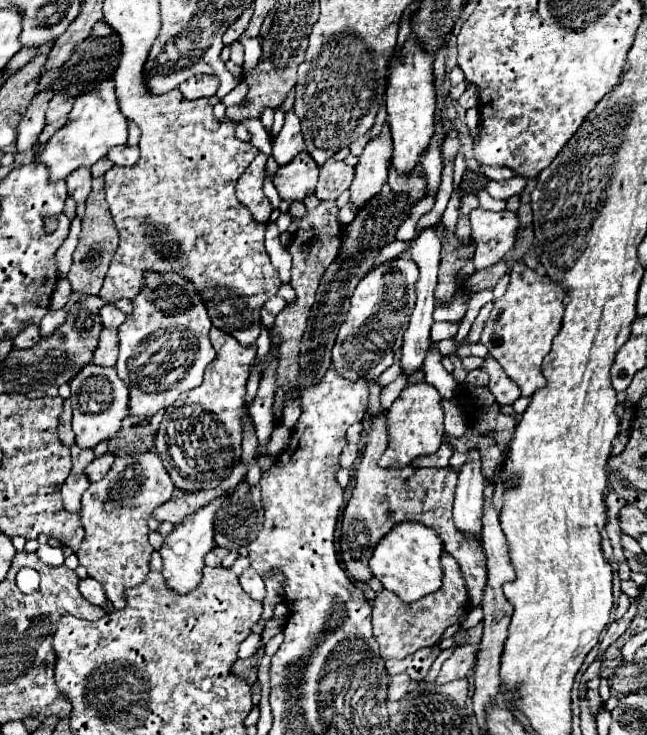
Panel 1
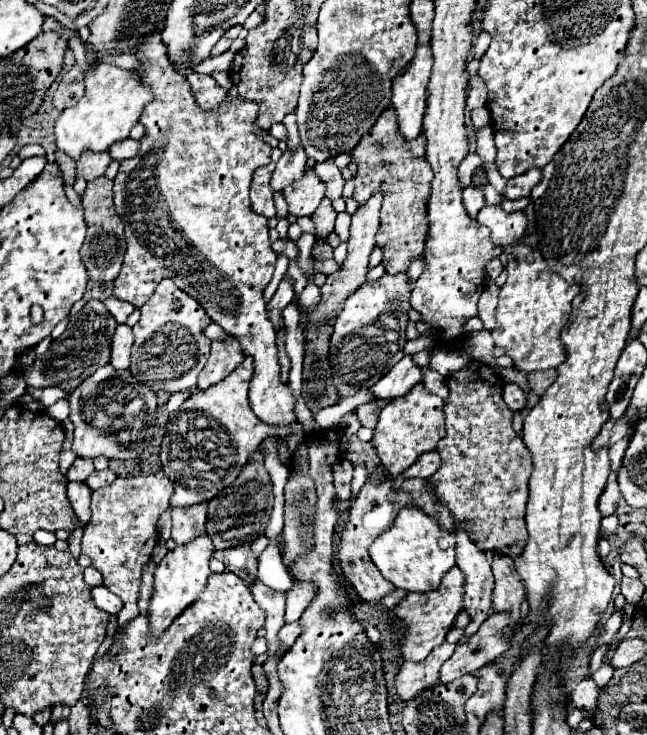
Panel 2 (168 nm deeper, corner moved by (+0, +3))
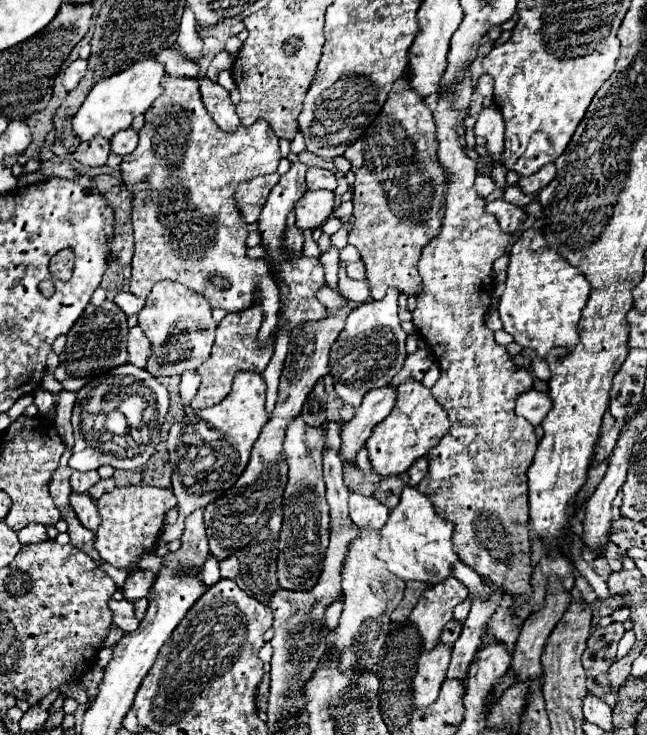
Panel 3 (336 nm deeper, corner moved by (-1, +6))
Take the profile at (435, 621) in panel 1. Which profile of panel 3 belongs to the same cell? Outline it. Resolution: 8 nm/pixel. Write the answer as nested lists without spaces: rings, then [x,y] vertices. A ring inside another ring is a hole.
[[[448,577],[446,581],[422,593],[418,605],[410,615],[410,621],[418,627],[426,649],[436,647],[442,627],[452,619],[452,609],[466,597],[466,587],[454,577]]]

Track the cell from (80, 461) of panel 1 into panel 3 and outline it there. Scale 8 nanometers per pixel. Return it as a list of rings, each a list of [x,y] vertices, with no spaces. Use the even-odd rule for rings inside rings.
[[[72,471],[70,477],[70,487],[74,493],[88,493],[88,489],[98,481],[98,473],[96,471],[88,471],[88,473],[80,473],[80,471]]]

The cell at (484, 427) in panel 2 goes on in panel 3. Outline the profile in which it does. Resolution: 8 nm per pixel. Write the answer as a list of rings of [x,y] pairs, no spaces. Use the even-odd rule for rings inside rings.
[[[466,75],[462,81],[456,83],[456,89],[444,93],[438,99],[434,109],[434,121],[438,129],[438,159],[444,171],[448,173],[450,183],[446,193],[446,215],[440,235],[424,247],[418,263],[418,271],[424,281],[424,291],[418,297],[418,307],[412,313],[412,323],[432,349],[442,369],[442,377],[432,387],[432,395],[448,413],[452,425],[450,431],[442,437],[442,441],[426,455],[428,475],[420,481],[418,491],[434,503],[434,507],[444,519],[456,525],[452,541],[454,551],[462,563],[472,567],[484,583],[496,583],[496,587],[500,587],[500,593],[528,599],[532,595],[532,563],[526,471],[532,465],[538,439],[534,433],[534,425],[526,419],[520,419],[514,413],[514,405],[516,395],[532,389],[532,377],[530,373],[518,369],[512,363],[512,355],[508,353],[508,349],[494,341],[494,333],[484,323],[484,315],[492,305],[492,263],[500,255],[504,255],[512,235],[502,233],[500,225],[496,223],[496,217],[484,211],[486,199],[480,197],[474,189],[476,163],[460,147],[458,127],[468,115],[472,93],[472,81]]]

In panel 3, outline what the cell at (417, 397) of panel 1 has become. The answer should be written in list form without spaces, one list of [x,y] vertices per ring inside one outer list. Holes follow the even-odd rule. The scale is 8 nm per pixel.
[[[410,379],[402,385],[398,385],[396,391],[398,391],[398,395],[396,395],[394,409],[390,411],[388,419],[384,419],[380,425],[376,425],[372,437],[366,443],[370,463],[372,463],[374,471],[382,477],[402,475],[404,471],[408,471],[408,467],[416,459],[426,457],[428,451],[432,447],[436,447],[436,443],[440,443],[440,439],[450,429],[448,415],[442,411],[440,403],[432,397],[430,389],[426,389],[422,383],[416,383]]]

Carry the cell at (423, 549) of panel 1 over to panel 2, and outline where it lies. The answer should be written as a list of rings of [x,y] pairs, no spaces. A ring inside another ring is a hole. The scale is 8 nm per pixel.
[[[407,506],[397,514],[393,526],[371,544],[369,556],[383,578],[395,588],[407,592],[431,592],[437,590],[441,578],[455,566],[455,534],[441,530],[437,522],[427,518],[419,508]]]

